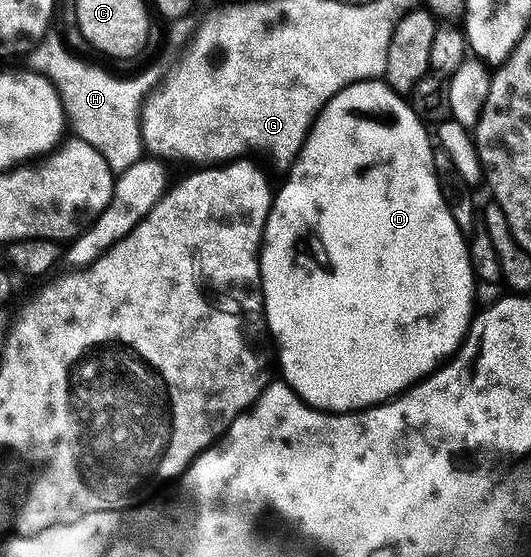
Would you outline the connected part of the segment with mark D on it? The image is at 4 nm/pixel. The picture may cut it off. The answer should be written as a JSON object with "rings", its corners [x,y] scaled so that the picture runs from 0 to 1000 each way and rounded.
{"rings":[[[706,140],[702,144],[680,144],[633,169],[599,201],[599,210],[591,214],[591,223],[584,228],[584,237],[576,242],[576,253],[569,257],[569,266],[561,271],[561,285],[546,296],[539,325],[531,330],[531,339],[518,343],[512,352],[508,384],[501,393],[501,411],[493,422],[493,451],[486,461],[486,476],[493,487],[493,551],[501,555],[501,587],[512,605],[514,623],[520,627],[520,654],[531,659],[529,680],[546,691],[557,709],[586,732],[599,732],[606,740],[678,740],[691,732],[701,732],[708,725],[721,725],[725,718],[738,718],[746,711],[757,709],[766,697],[785,689],[791,682],[800,682],[819,661],[847,645],[861,632],[863,623],[878,609],[878,594],[885,589],[885,578],[896,560],[893,542],[893,512],[896,497],[885,476],[885,440],[879,425],[870,422],[866,406],[859,406],[859,391],[844,377],[836,363],[836,348],[825,332],[825,321],[817,311],[817,266],[814,264],[814,244],[802,239],[804,224],[780,203],[778,194],[751,167],[736,162],[725,142]]]}

